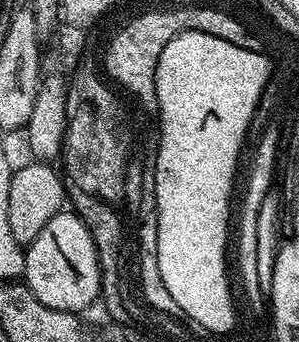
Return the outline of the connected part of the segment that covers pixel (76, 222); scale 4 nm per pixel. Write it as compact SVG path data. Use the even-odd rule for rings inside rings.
M63 209L58 212L56 217L52 217L52 221L48 221L48 225L44 225L44 229L40 229L40 237L33 239L25 248L25 252L24 282L35 297L44 301L44 305L48 305L48 309L82 313L85 307L93 305L94 299L96 303L102 290L102 273L98 266L98 253L94 248L93 237L86 228L86 222L73 210Z

